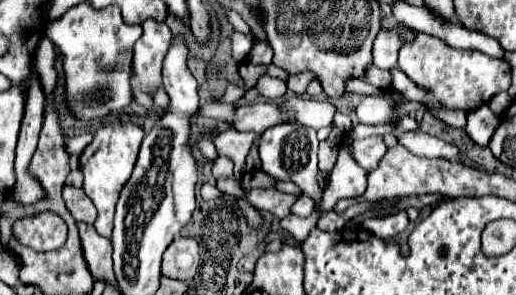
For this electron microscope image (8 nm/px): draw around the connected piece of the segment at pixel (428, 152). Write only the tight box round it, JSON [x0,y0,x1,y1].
[398,131,460,159]

